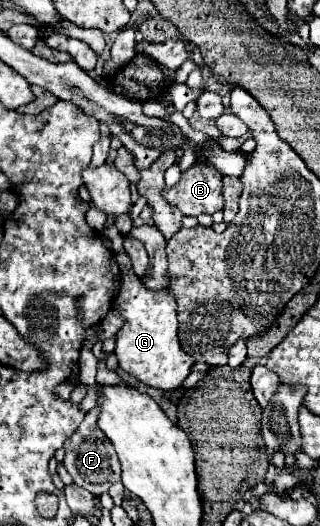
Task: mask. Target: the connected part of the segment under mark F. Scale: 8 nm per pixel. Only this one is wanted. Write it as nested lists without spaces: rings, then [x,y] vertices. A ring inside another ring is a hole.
[[[94,407],[92,411],[88,411],[84,415],[84,421],[78,425],[74,435],[70,435],[70,439],[64,443],[64,449],[66,449],[64,467],[72,475],[76,485],[88,489],[92,495],[98,497],[104,491],[108,491],[112,483],[120,481],[120,463],[118,463],[118,457],[116,457],[112,443],[98,429],[96,419],[98,419],[98,407]]]

